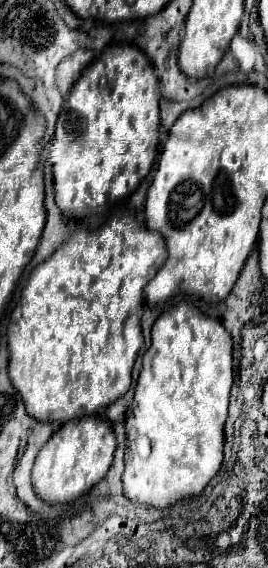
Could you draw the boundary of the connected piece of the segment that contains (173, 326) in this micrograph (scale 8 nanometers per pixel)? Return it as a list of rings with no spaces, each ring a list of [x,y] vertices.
[[[186,301],[156,319],[152,327],[152,345],[142,357],[142,371],[126,417],[126,469],[122,483],[124,495],[130,501],[164,509],[204,491],[222,465],[224,421],[228,417],[232,381],[232,337],[218,319],[204,315]]]

